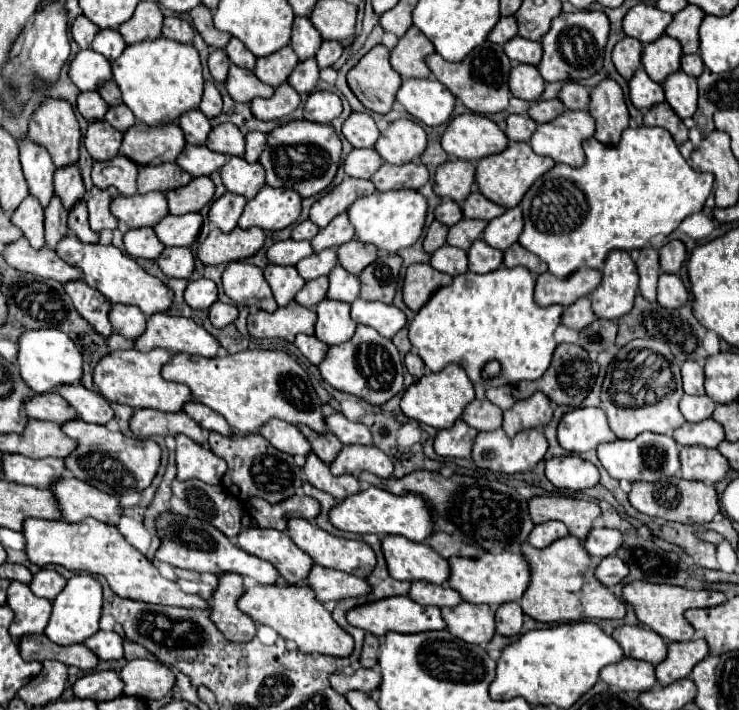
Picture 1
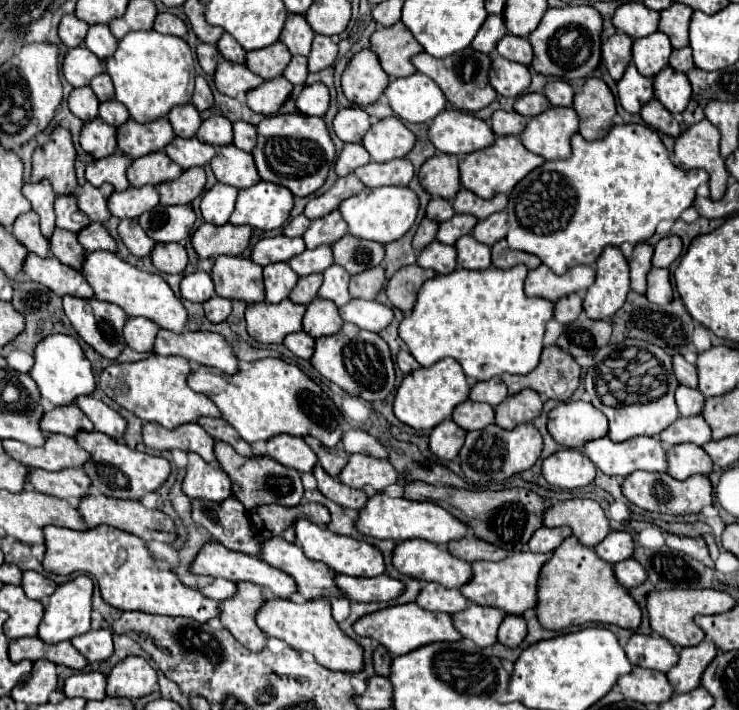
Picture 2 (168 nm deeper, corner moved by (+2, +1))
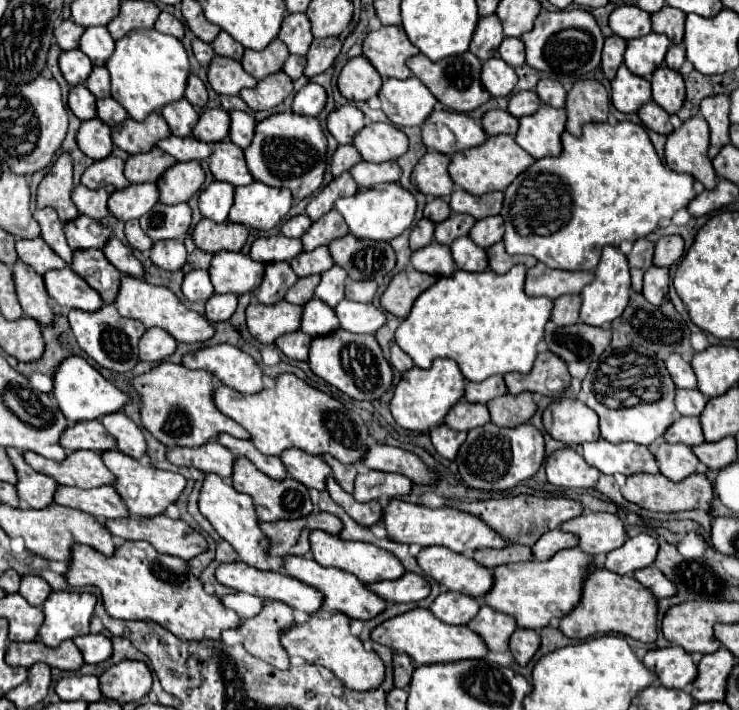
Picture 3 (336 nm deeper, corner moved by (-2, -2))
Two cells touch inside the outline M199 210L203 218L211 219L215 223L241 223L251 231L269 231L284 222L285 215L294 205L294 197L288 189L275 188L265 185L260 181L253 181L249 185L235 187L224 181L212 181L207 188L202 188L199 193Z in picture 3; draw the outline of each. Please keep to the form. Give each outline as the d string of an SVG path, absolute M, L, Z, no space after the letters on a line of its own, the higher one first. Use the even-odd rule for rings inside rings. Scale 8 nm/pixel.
M212 181L207 188L199 193L199 210L203 218L215 223L228 221L229 210L233 207L235 186L224 181Z
M260 181L235 188L234 203L228 221L241 223L251 231L269 231L284 222L294 205L288 189L275 188Z

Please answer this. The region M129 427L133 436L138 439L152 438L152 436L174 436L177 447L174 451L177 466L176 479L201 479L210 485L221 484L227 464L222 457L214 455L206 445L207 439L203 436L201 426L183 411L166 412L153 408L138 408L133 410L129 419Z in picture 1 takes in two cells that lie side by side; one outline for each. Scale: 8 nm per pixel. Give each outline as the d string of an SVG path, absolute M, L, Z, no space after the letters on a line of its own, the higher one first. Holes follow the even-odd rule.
M138 408L133 410L129 419L129 427L133 436L138 439L152 436L177 436L185 434L196 443L206 444L201 426L183 411L166 412L153 408Z
M185 434L175 437L177 447L174 451L177 466L176 479L201 479L210 485L221 484L227 464L222 457L214 455L206 444L196 443Z

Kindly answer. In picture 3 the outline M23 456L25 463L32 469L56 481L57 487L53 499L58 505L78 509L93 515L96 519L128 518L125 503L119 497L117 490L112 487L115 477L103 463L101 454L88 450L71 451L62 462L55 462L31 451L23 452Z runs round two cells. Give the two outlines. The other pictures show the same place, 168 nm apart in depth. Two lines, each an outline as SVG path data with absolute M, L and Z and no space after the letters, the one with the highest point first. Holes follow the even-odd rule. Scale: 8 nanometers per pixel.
M31 451L23 452L23 456L25 463L32 469L52 477L57 484L83 489L114 483L113 473L103 463L101 454L96 452L71 451L62 462L55 462Z
M57 484L53 499L58 505L78 509L96 519L128 518L128 509L112 485L81 489Z

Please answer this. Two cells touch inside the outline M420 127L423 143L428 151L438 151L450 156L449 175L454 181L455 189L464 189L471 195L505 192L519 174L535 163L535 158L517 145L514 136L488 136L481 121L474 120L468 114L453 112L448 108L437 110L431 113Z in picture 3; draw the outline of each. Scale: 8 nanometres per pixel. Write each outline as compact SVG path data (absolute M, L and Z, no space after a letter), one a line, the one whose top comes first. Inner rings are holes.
M448 108L431 113L420 127L428 151L438 151L448 156L480 146L488 137L481 121Z
M502 134L488 136L487 141L472 149L464 149L450 156L449 175L454 181L455 189L464 189L471 195L486 195L487 192L504 191L513 180L535 163L535 158L528 155L515 142L514 136Z

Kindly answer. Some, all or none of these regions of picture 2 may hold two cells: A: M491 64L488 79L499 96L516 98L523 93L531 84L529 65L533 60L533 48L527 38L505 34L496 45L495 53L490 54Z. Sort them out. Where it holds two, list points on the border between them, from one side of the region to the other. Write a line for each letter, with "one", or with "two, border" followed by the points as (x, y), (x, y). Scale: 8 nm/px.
A: two, border (495, 52), (511, 61), (527, 67)

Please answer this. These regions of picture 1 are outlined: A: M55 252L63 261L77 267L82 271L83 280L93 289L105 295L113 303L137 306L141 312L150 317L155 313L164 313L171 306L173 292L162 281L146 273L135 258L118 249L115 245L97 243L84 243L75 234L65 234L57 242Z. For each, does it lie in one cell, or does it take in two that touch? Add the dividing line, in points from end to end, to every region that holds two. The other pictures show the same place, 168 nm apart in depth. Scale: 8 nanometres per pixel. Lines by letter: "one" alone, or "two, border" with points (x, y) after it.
A: one

